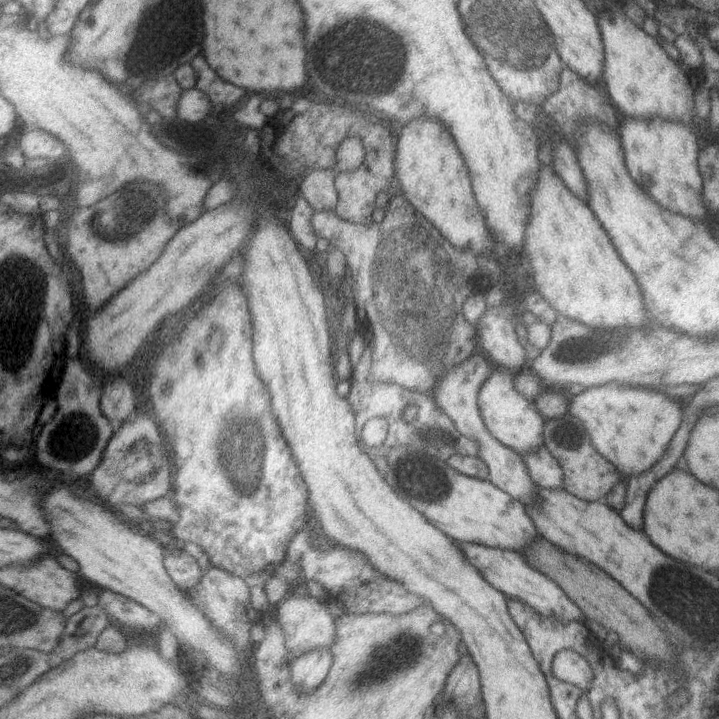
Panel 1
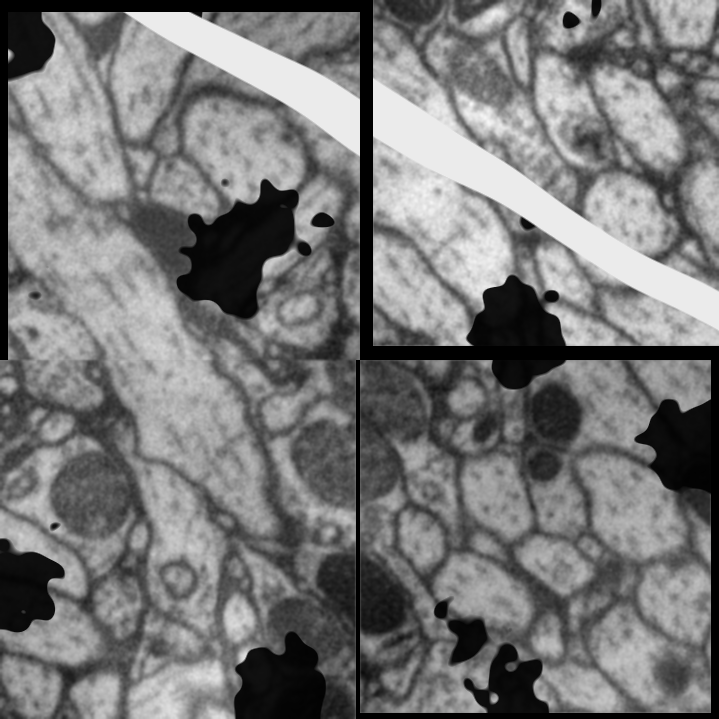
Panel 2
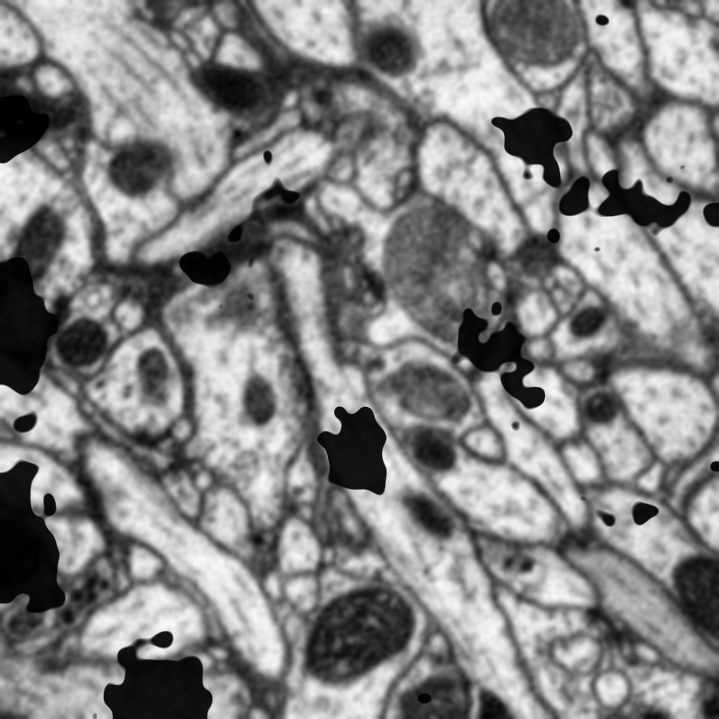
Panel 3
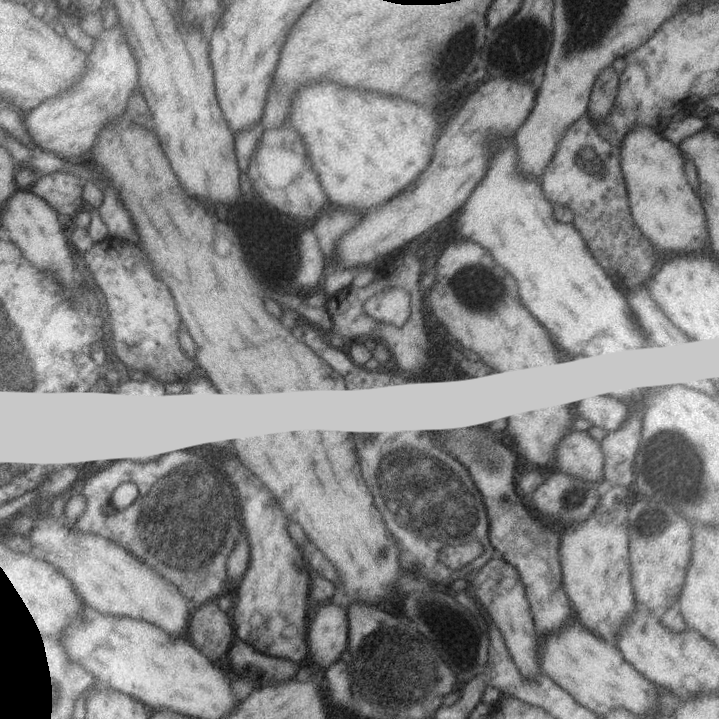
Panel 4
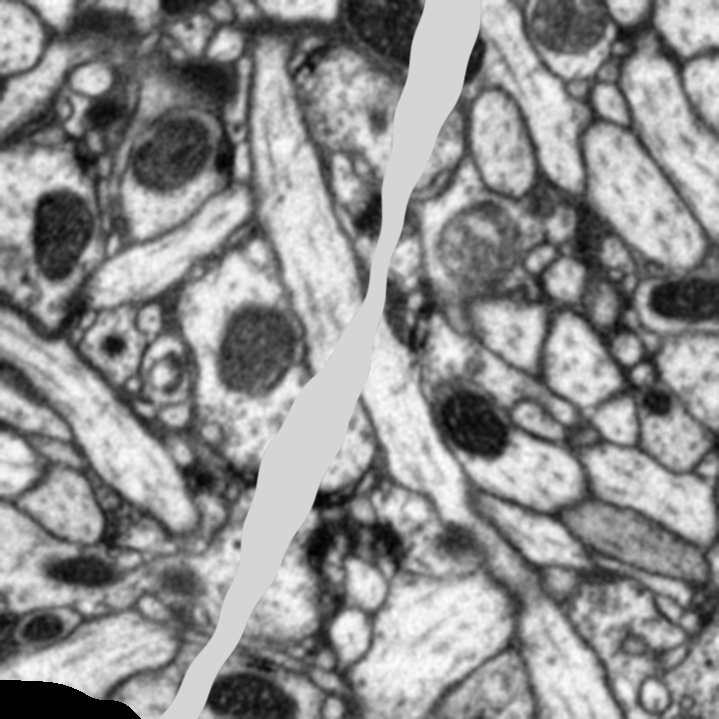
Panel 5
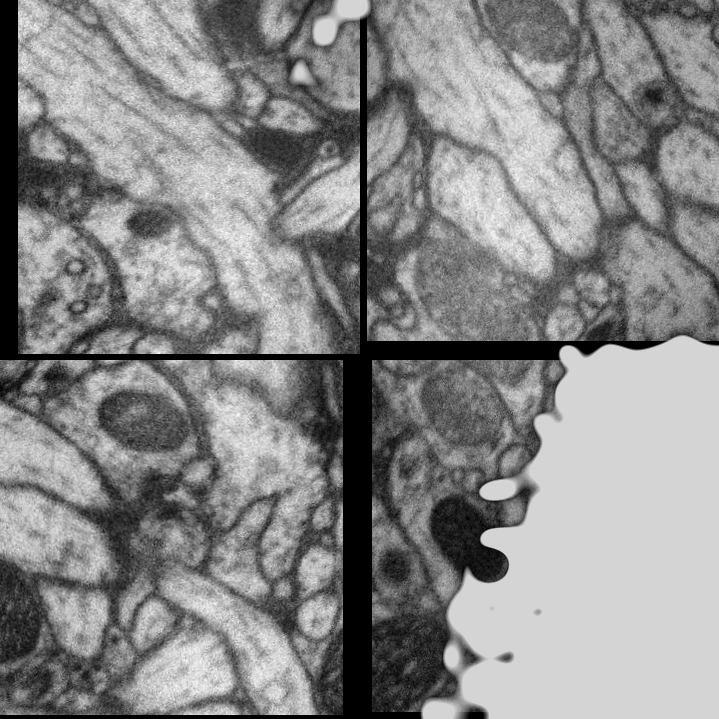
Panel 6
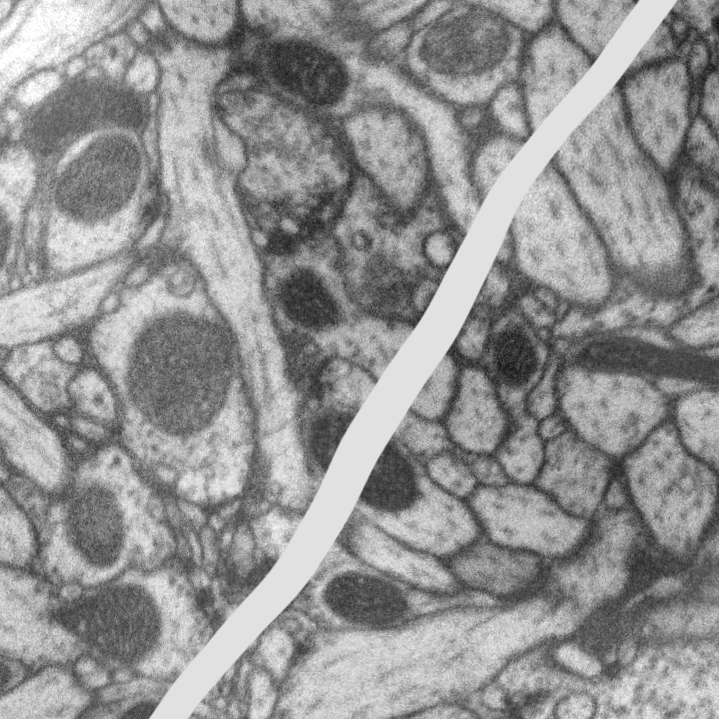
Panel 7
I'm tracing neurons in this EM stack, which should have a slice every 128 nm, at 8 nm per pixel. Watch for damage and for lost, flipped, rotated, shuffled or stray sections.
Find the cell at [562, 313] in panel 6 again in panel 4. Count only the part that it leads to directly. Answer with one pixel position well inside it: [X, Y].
[578, 454]

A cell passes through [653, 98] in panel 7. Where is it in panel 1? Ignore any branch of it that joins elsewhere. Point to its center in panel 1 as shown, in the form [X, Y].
[662, 160]

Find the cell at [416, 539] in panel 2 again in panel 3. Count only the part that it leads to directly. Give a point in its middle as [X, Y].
[483, 442]

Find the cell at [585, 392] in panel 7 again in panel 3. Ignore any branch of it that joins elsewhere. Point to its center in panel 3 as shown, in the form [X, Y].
[676, 411]

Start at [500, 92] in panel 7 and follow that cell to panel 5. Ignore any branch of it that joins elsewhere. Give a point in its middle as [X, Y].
[606, 101]

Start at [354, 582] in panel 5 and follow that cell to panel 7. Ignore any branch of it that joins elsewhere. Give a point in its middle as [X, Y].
[275, 648]

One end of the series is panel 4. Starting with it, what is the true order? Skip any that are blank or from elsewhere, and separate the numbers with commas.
4, 2, 6, 3, 1, 5, 7

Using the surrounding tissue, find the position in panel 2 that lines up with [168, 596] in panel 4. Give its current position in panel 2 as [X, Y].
[83, 569]

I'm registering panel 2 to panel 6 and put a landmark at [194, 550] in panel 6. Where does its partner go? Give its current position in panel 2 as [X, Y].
[131, 614]

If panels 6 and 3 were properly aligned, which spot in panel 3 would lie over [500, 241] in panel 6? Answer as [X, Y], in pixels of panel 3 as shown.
[482, 229]

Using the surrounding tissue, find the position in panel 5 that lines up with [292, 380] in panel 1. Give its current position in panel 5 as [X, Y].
[321, 320]

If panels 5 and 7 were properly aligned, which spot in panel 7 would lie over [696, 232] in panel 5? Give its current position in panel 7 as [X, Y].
[617, 292]

